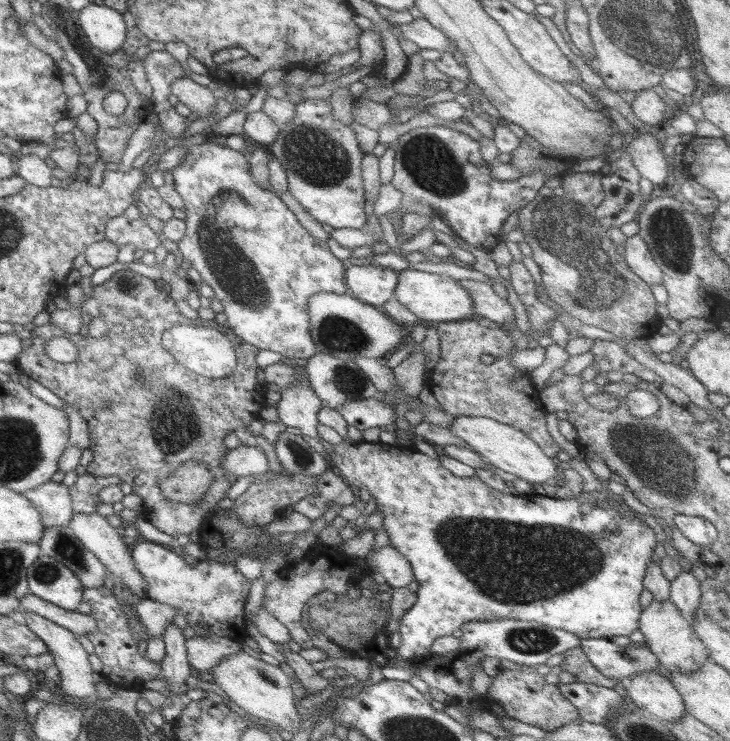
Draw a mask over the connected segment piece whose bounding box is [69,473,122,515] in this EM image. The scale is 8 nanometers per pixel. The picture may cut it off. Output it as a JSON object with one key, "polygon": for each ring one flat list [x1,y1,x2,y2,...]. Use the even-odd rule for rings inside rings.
{"polygon":[[88,473,79,476,75,484,69,487,75,514,90,515,96,512,100,491,110,484,118,485,121,481,122,478,118,476,96,477]]}

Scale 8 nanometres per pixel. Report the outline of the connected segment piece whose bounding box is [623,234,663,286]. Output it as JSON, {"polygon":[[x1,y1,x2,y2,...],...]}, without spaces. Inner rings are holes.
{"polygon":[[639,234,630,236,626,239,624,245,623,260,628,268,640,277,646,284,662,285,663,274,660,267,654,262,646,240]]}

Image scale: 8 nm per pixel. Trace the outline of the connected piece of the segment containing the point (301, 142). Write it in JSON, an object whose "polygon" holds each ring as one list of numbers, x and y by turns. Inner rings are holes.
{"polygon":[[304,100,296,104,295,116,291,122,280,125,276,140,268,146,271,156,276,157,286,170,287,193,298,201,307,213,324,225,332,228,362,228,367,221,365,194,362,187,361,162,364,151,358,144,356,134,350,125,335,122,332,117,331,103,325,100]]}

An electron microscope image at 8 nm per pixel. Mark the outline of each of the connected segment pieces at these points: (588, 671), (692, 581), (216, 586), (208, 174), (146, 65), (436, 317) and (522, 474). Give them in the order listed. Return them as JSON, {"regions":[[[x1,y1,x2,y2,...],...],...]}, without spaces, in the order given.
{"regions":[[[576,647,564,652,562,663,559,665,562,671,570,672,577,676,577,682,587,682,595,686,604,686,612,689,616,680,606,678,602,672,598,672,594,666,587,660,582,648]],[[690,571,682,572,671,582,668,600,684,614,684,617,693,621,701,601,701,582]],[[144,539,134,546,131,556,137,572,146,582,145,597,174,607,176,614,186,615,187,626,195,630,196,636,216,635,235,641,244,641,249,636,244,605,251,583,234,565,208,560,188,565,182,556,172,550]],[[208,130,202,144,188,146,181,166,174,168,174,189,185,204,186,234,177,243,183,260,198,271,204,284,212,287,224,306,227,328,240,340,259,350,272,350,282,358,310,358,317,352,309,326,308,302,318,292,346,294,347,263,330,251,327,242,318,242,286,206,278,194,263,190,248,173,247,156,218,144,217,134]],[[155,46,152,53,144,58,143,68,153,91,150,98,154,112,158,114,169,110,171,104,167,97,171,94,172,84,178,78,185,78,187,72,161,46]],[[404,269,398,273,394,295,402,305,414,314,419,322,438,324,466,321,474,317,474,303,466,287,451,277,420,270]],[[458,416,452,421,450,430,454,435,458,435,459,440,464,441,470,450,478,452,489,464,496,466,498,470,510,472,518,479,526,480,531,484,554,481,557,474,555,459,548,457,542,447,538,446,538,443,513,426,480,416]]]}

